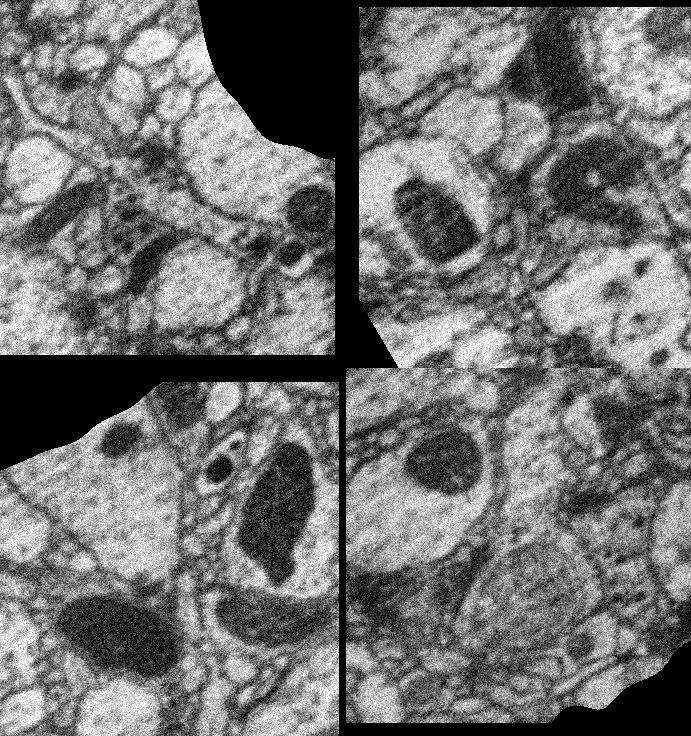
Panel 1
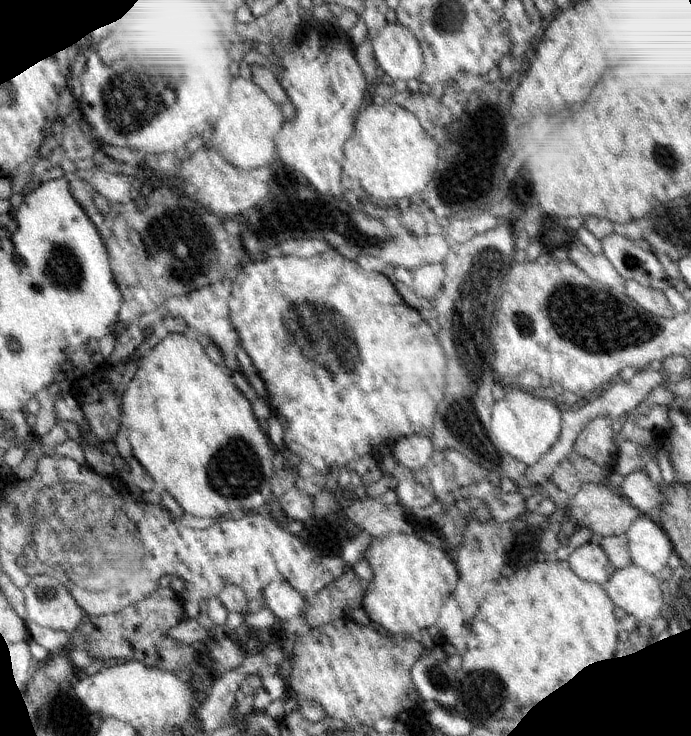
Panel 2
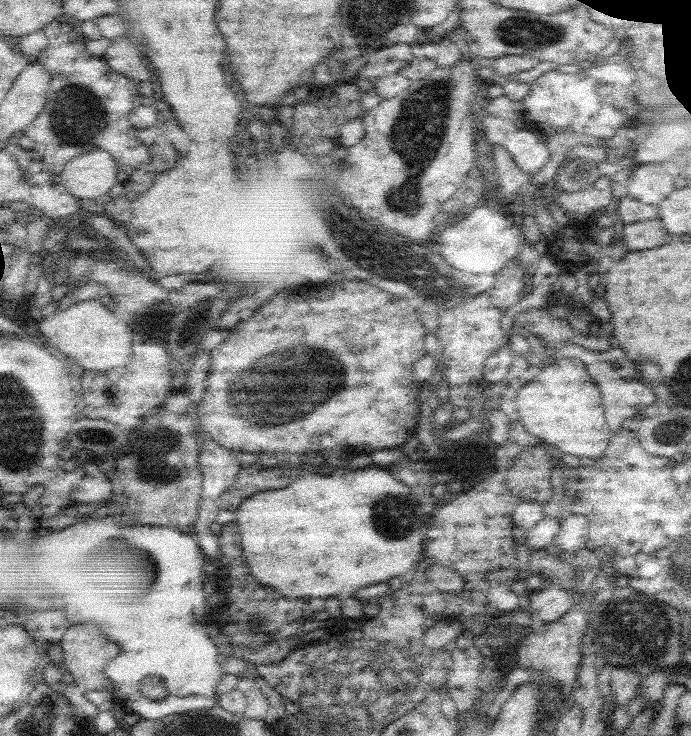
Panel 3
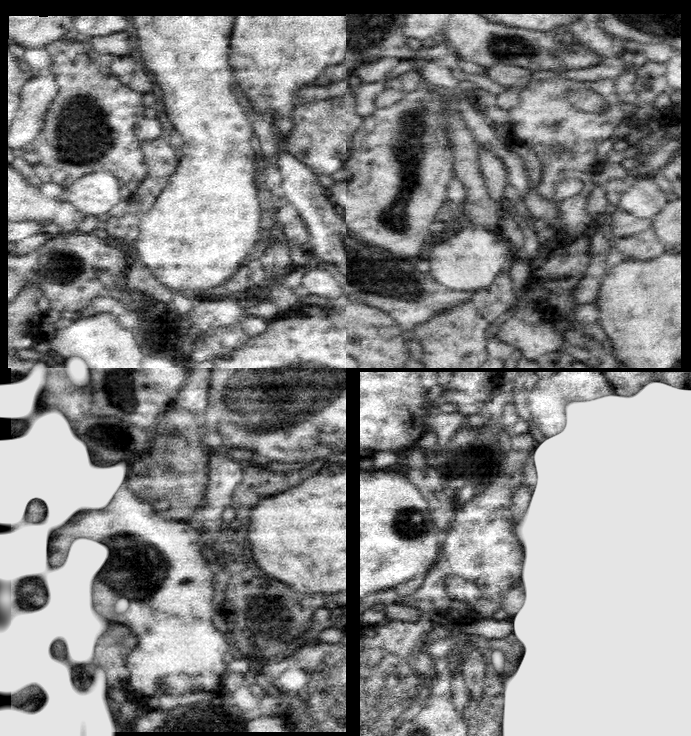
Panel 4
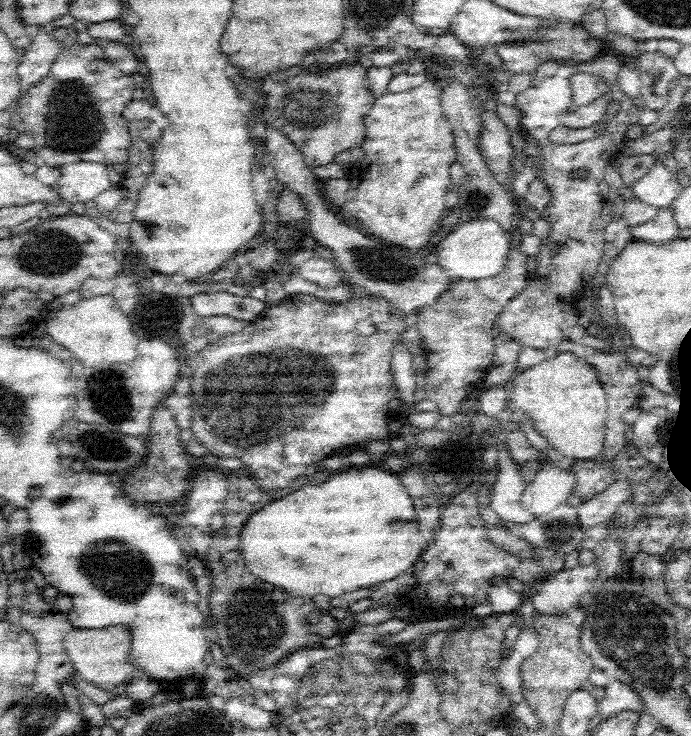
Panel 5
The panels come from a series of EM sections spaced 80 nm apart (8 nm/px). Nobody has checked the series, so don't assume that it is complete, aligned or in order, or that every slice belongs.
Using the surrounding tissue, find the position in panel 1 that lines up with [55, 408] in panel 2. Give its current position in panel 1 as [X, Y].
[397, 642]

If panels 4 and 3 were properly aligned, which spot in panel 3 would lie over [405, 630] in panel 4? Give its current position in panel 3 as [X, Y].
[391, 626]

